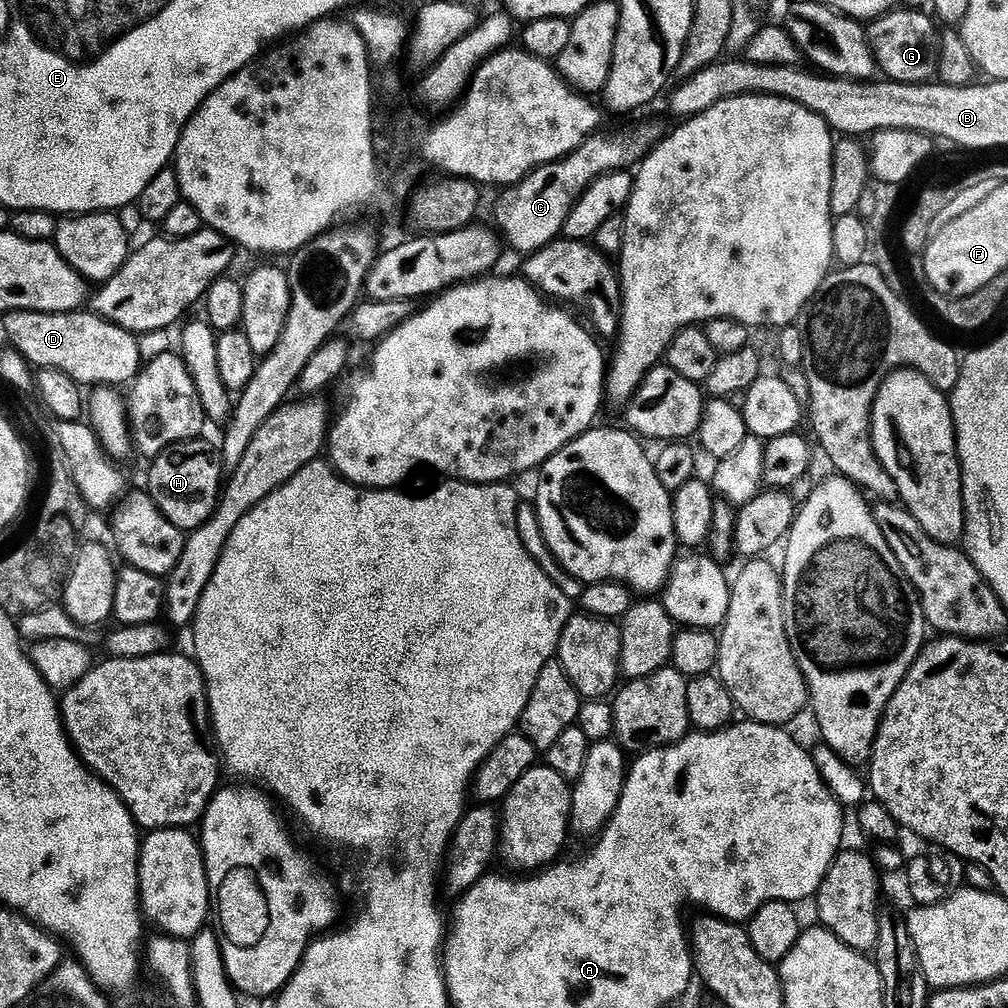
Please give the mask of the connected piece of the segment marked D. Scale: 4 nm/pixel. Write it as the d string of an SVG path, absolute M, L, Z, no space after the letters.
M91 310L74 312L9 312L3 317L2 327L8 335L7 343L19 352L33 369L49 368L62 374L70 374L81 386L124 386L131 385L142 367L140 344L133 333L114 326Z

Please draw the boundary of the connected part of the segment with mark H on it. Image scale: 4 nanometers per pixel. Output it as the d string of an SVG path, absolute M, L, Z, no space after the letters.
M204 439L171 444L169 448L162 450L162 454L155 456L151 461L152 469L148 472L147 495L161 514L185 534L201 528L216 513L222 496L222 485L226 480L226 469L217 445Z

